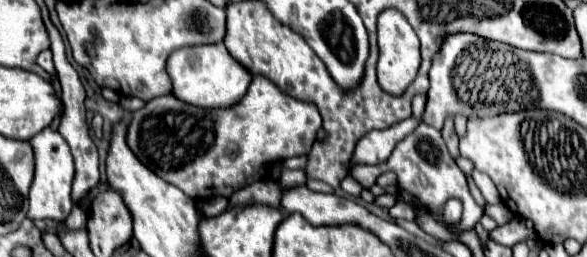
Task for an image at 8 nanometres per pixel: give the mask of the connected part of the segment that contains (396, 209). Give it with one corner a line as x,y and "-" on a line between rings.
397,201
389,209
389,215
391,217
401,217
401,219
407,219
407,221
413,221
415,219
415,209
409,203
405,203
405,201

